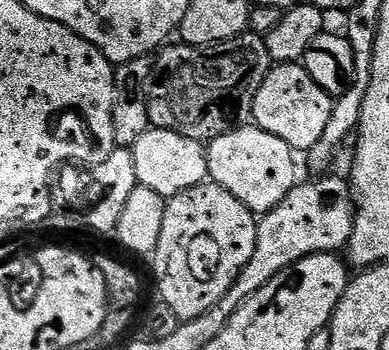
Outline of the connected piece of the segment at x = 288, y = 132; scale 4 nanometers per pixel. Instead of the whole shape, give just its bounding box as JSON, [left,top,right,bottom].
[252,62,334,153]

